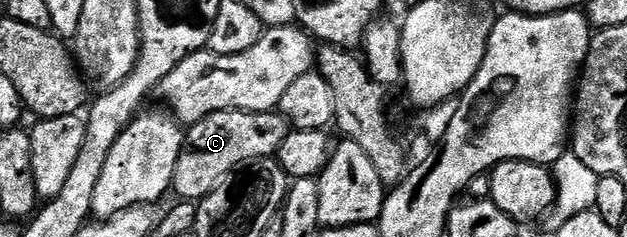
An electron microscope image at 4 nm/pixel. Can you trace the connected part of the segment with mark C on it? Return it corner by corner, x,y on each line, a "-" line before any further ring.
276,110
271,111
220,111
219,113
211,113
211,117
207,117
203,121
192,124
188,128
186,137
185,137
185,146
182,147
181,152
179,153
179,159
175,161
175,173
173,174
173,186
171,188
172,194
177,194
176,198
181,201
200,201
213,192
217,188
217,184
225,178
227,173
237,170
238,167
243,166
244,163
250,163
252,159
267,159
273,156
276,156
277,151
283,145
283,141
288,137
291,128
289,123
286,121
280,113

